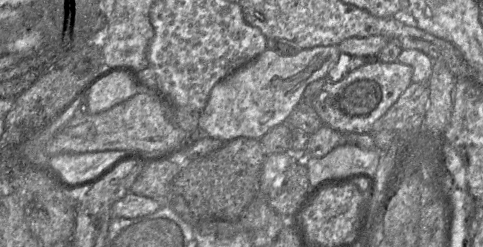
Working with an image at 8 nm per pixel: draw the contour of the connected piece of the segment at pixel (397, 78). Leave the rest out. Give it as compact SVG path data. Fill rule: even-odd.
M376 60L347 74L338 82L327 81L312 101L312 107L323 125L341 132L368 134L380 119L412 83L413 68L393 62Z

